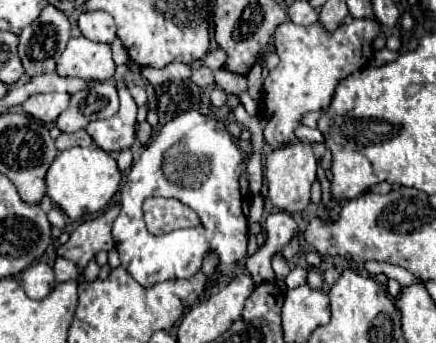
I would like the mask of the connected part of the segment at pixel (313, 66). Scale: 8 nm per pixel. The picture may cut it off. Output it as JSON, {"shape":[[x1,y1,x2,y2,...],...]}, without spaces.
{"shape":[[373,18,353,20,349,26,337,28,333,32,329,32,321,22,315,22,311,26,297,26,293,22,283,22,275,30,273,40,275,40,275,50,279,54,279,64,275,70,269,72,269,76,265,78,265,86,263,86,263,110,267,108,265,112,269,118,265,126,265,140,273,148,277,148,281,142,297,142,293,130,299,126,301,116,329,106,329,100,339,80,369,64,369,60,373,58,373,42,379,36,379,32,381,32,381,24]]}

